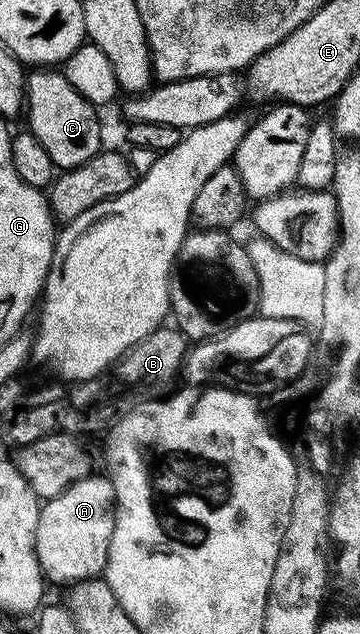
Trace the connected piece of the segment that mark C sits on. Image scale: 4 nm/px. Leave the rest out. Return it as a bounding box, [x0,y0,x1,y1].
[25,67,103,169]

